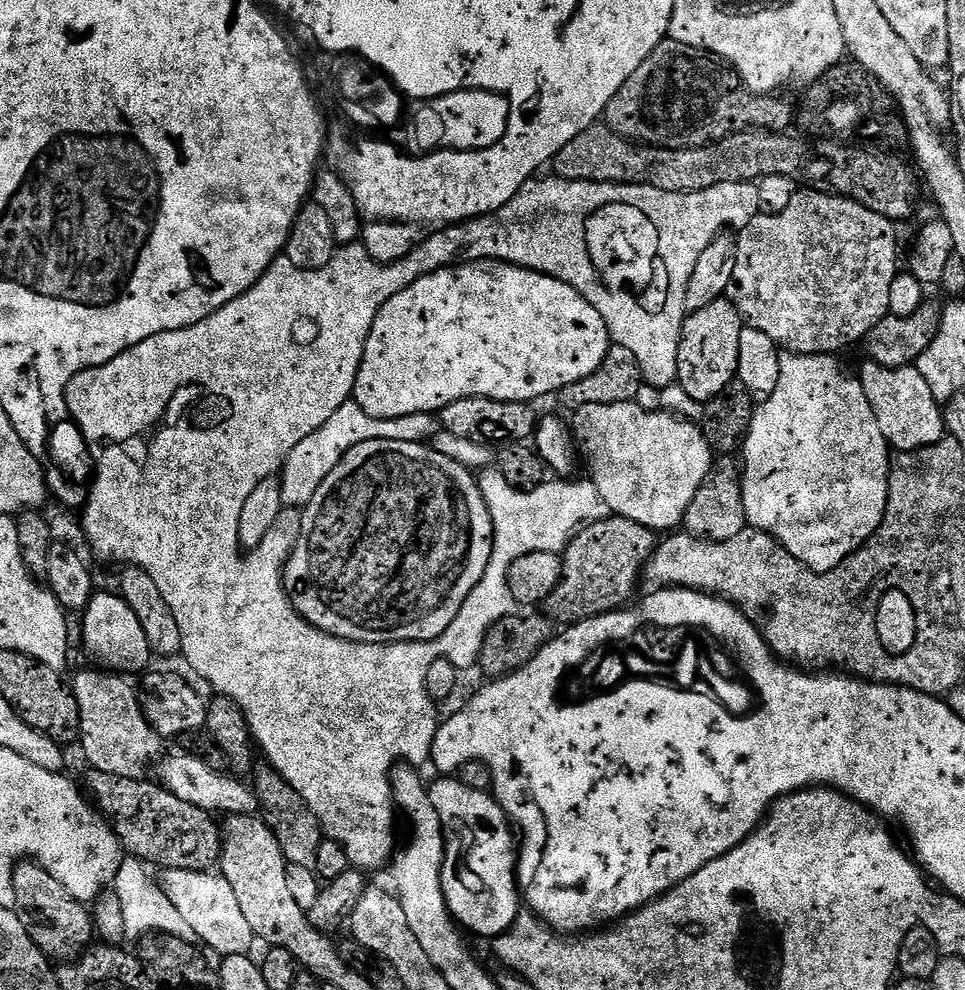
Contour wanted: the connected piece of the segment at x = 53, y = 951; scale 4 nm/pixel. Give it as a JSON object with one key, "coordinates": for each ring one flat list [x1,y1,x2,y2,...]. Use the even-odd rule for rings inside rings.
{"coordinates":[[21,862,16,865,12,876,16,891,15,907,20,913,22,926,30,938,44,951,44,955,64,962,81,955,94,940,94,916,81,900,76,900,58,878,54,878,35,862]]}

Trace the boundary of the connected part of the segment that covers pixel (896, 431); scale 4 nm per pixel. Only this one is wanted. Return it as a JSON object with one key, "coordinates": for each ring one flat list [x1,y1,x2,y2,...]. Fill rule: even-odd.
{"coordinates":[[871,362,858,372,860,385,878,418,878,430,896,452,913,452,926,446,934,446,945,439,945,413,941,401,934,398,926,378,922,378,915,366,902,368,883,368]]}

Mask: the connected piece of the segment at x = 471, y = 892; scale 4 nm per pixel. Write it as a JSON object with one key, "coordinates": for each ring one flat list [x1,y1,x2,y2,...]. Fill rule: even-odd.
{"coordinates":[[458,778,436,779,440,780,431,781,428,797,434,810,438,810,446,848,451,853,440,875,448,910,457,925,465,929,489,938,501,936,522,911,517,833,495,795,470,790]]}

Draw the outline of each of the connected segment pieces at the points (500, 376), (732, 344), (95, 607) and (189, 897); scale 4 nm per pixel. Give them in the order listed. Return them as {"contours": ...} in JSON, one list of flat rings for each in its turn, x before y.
{"contours":[[[469,260,418,278,378,310,352,394,366,414,387,420,419,412,436,414,450,402,475,396,527,404,594,374,609,347,602,314,574,286,502,260]],[[721,298,702,306,702,310,685,315,678,346,678,383,690,398,707,402,713,400,736,379,738,370,738,342,742,342,745,322,731,300]],[[97,591,84,607,82,619,84,625,80,632,84,635,84,648,88,651,89,658,96,663,93,665,105,672,117,674,144,674,149,671,148,663,154,660,152,647,150,642,146,642,146,633,134,615,134,610,130,610,128,603,119,594,115,591]],[[168,868,159,873,158,883,201,943,203,941,221,957,247,955,252,950,250,948,255,945,256,939,250,922,243,916,234,890,221,875]]]}

